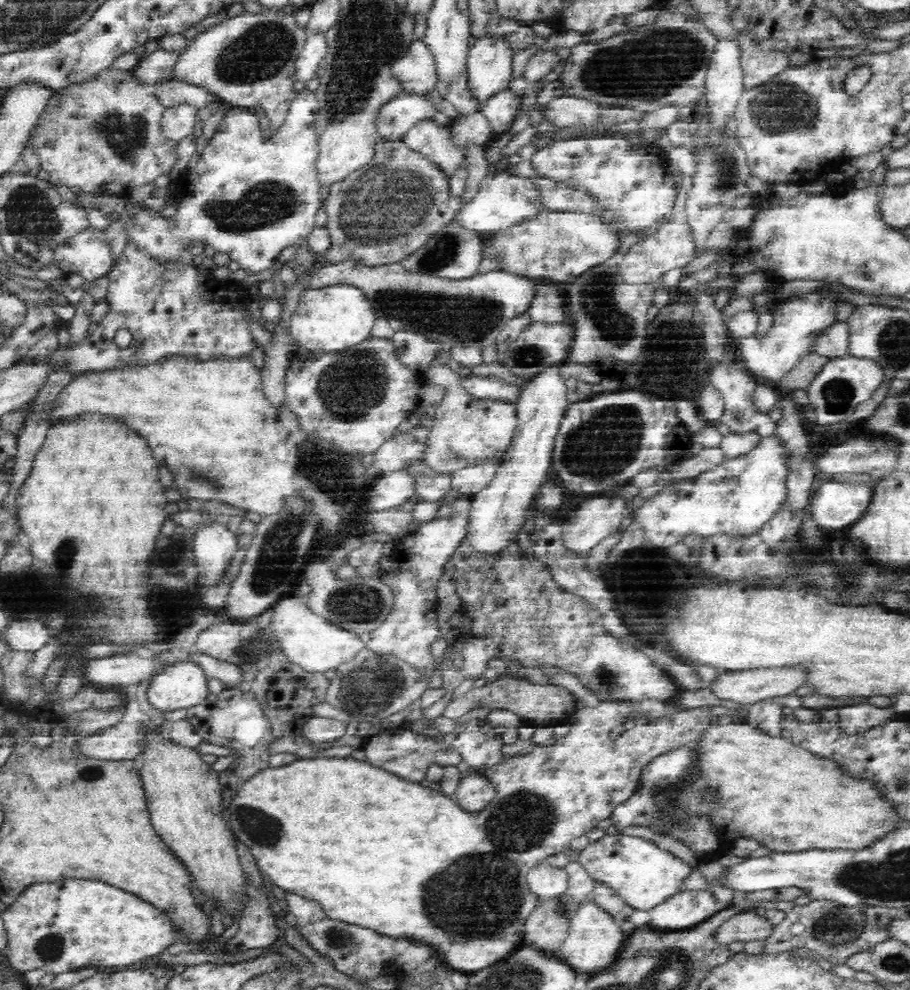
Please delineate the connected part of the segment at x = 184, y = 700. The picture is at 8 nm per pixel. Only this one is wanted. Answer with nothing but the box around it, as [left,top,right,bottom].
[146,662,208,713]

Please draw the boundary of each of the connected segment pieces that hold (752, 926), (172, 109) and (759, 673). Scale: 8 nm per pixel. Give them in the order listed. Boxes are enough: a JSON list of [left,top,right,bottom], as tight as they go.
[[711,910,775,947],[162,102,200,141],[708,668,803,703]]

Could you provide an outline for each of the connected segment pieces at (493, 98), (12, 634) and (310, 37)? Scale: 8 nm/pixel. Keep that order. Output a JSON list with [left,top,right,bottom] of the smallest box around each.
[[481,87,524,136],[5,618,53,651],[296,27,328,86]]

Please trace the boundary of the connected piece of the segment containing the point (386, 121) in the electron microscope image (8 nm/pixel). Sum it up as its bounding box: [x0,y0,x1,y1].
[378,92,437,140]

